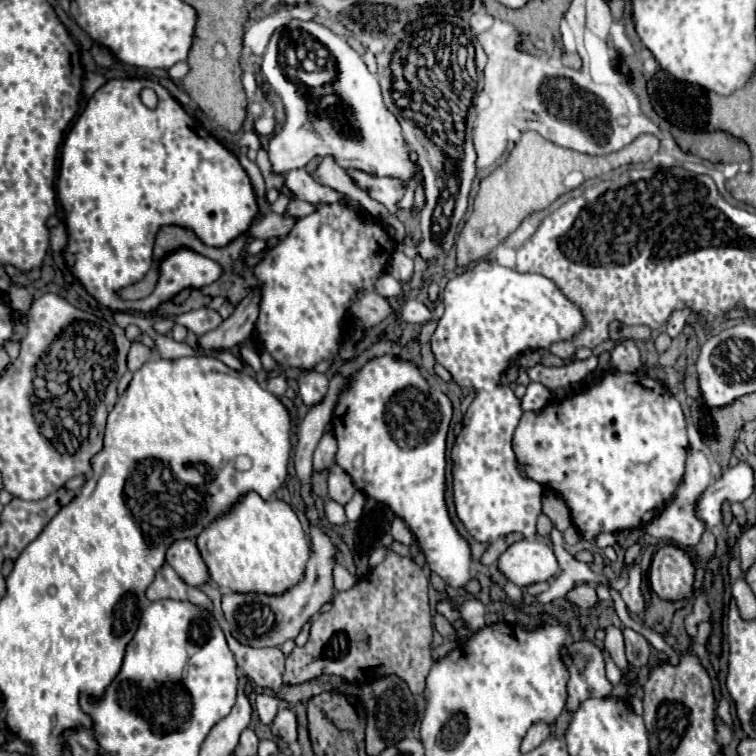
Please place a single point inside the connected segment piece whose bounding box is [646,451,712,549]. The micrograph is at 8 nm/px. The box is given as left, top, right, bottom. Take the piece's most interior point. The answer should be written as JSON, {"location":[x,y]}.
{"location":[677,524]}

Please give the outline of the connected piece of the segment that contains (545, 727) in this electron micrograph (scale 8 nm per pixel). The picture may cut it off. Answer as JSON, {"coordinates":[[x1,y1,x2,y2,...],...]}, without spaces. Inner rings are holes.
{"coordinates":[[534,723,530,729,528,729,528,733,526,733,526,737,524,737,524,741,522,741,522,753,528,753,528,751,532,751,532,749,536,749,544,739,548,739,550,737,550,725,548,723]]}

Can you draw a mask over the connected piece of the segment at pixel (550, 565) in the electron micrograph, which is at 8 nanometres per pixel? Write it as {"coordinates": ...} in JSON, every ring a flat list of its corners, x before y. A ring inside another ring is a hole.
{"coordinates":[[522,539,512,543,500,555,498,567,518,587,548,581,560,569,552,545,544,539]]}

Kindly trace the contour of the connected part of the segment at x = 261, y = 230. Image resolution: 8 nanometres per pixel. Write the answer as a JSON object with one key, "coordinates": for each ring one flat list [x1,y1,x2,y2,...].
{"coordinates":[[272,211,266,213,266,217,258,217,252,227,250,227,250,235,258,237,258,239,272,239,272,237,284,237,288,235,288,231,292,231,296,223,296,217,280,217]]}

